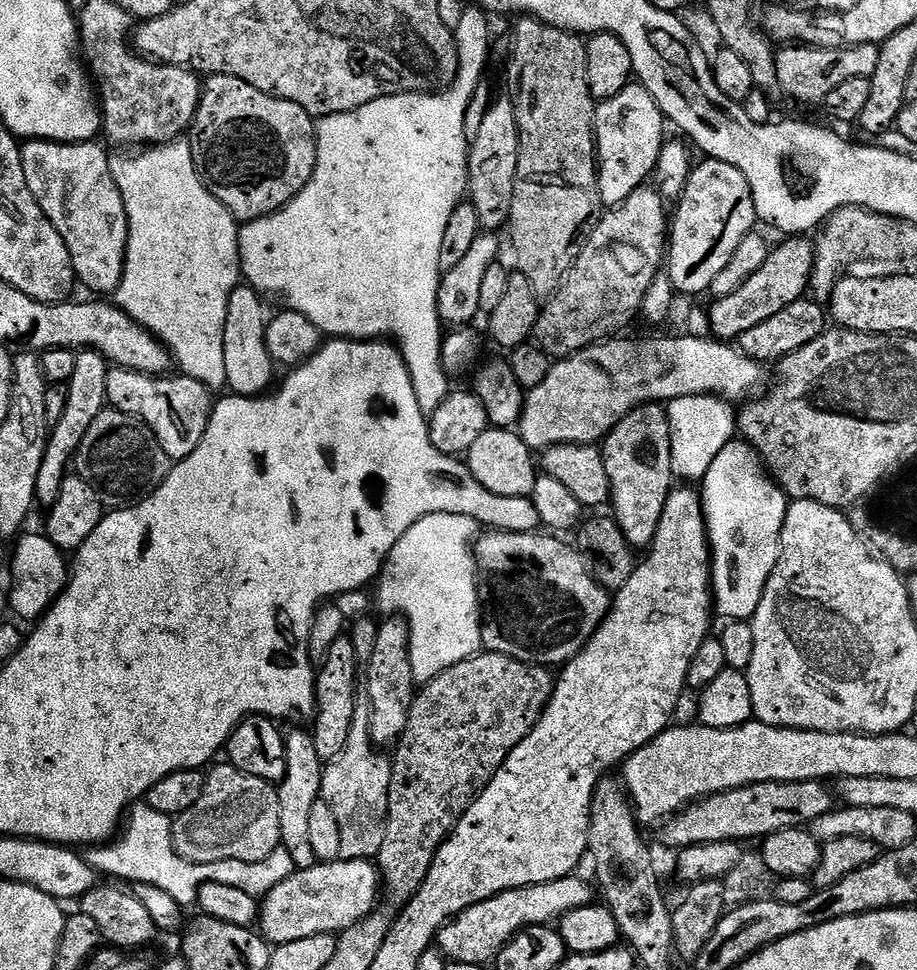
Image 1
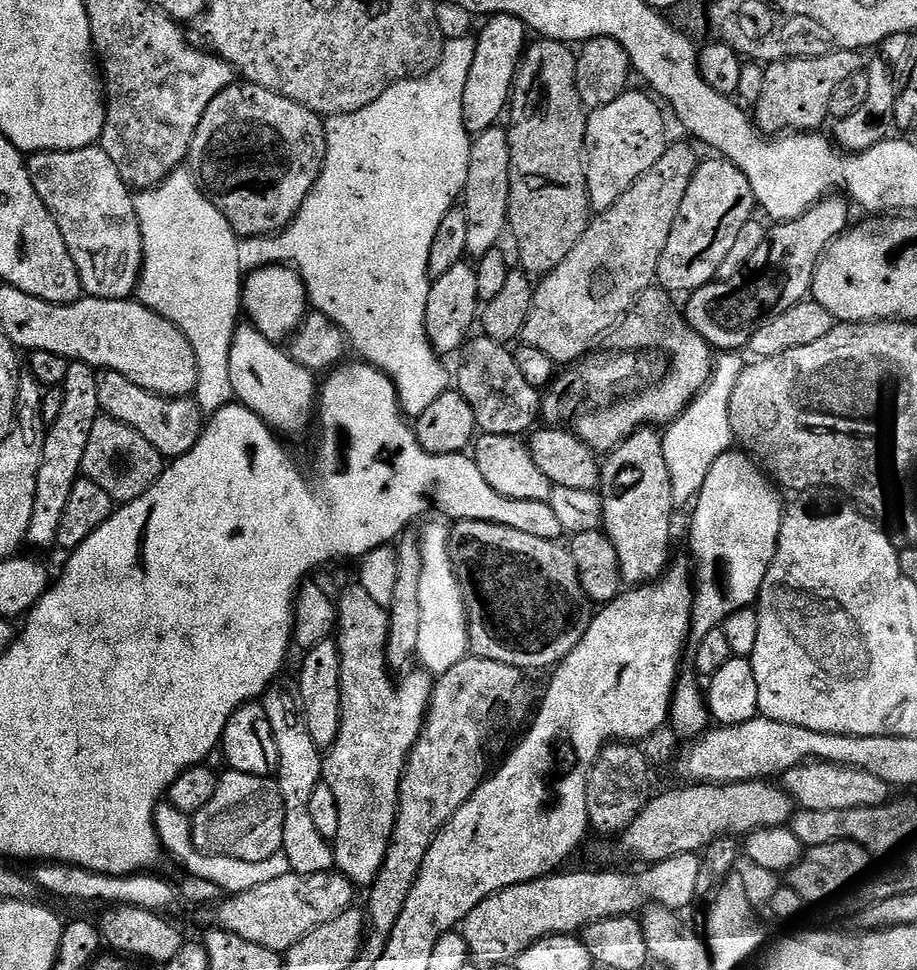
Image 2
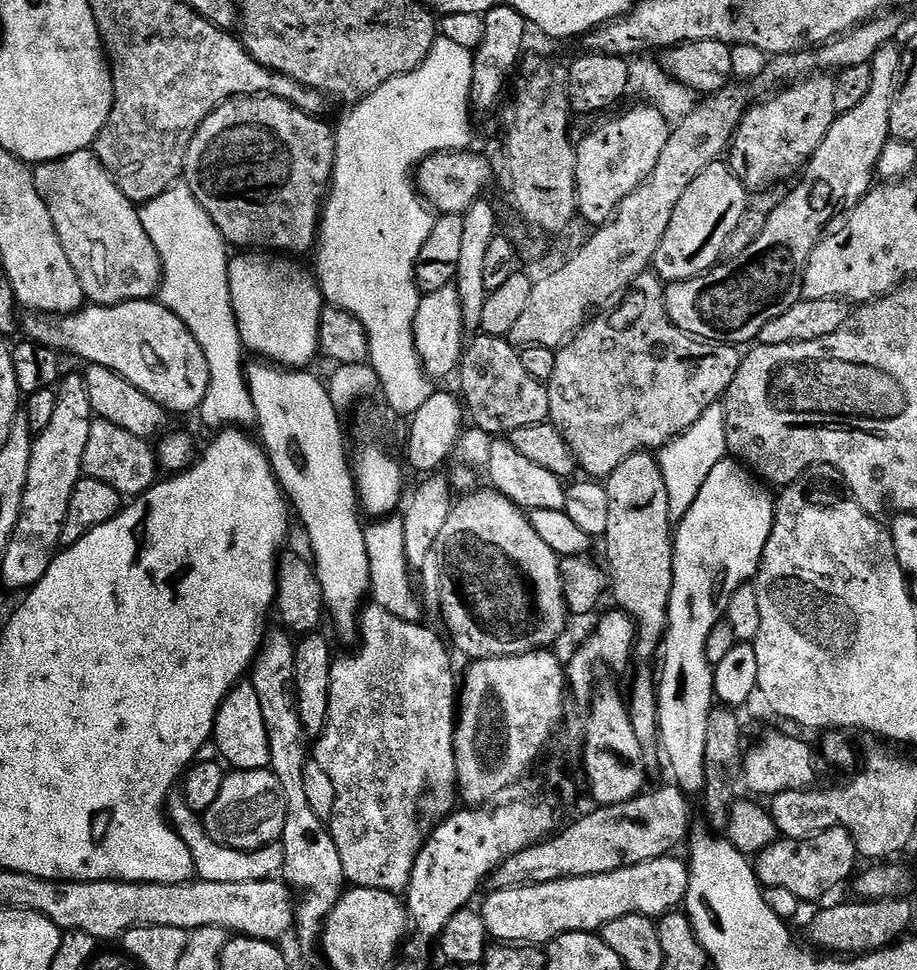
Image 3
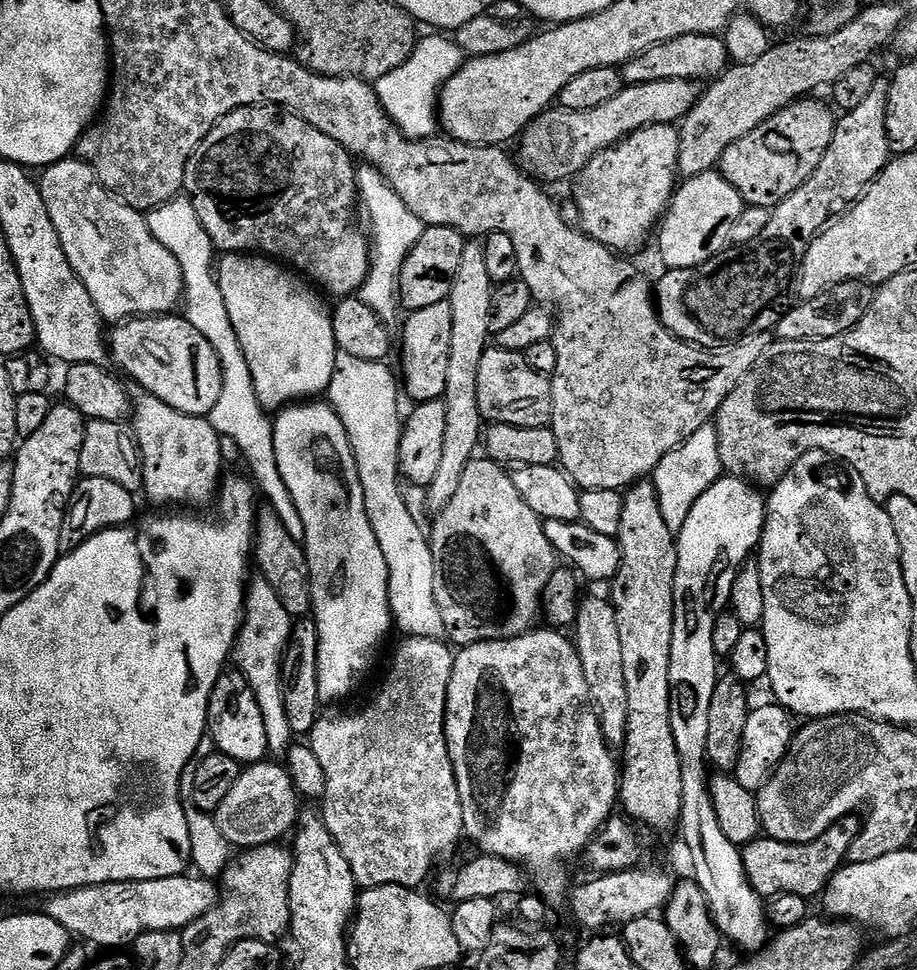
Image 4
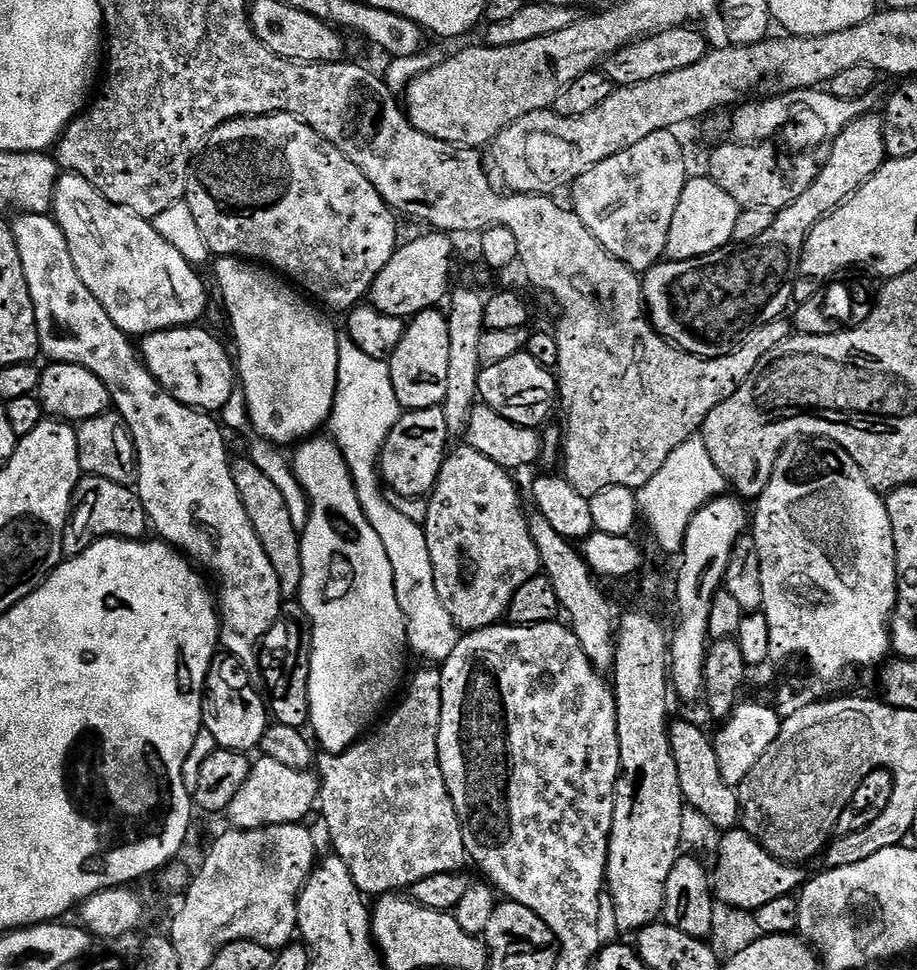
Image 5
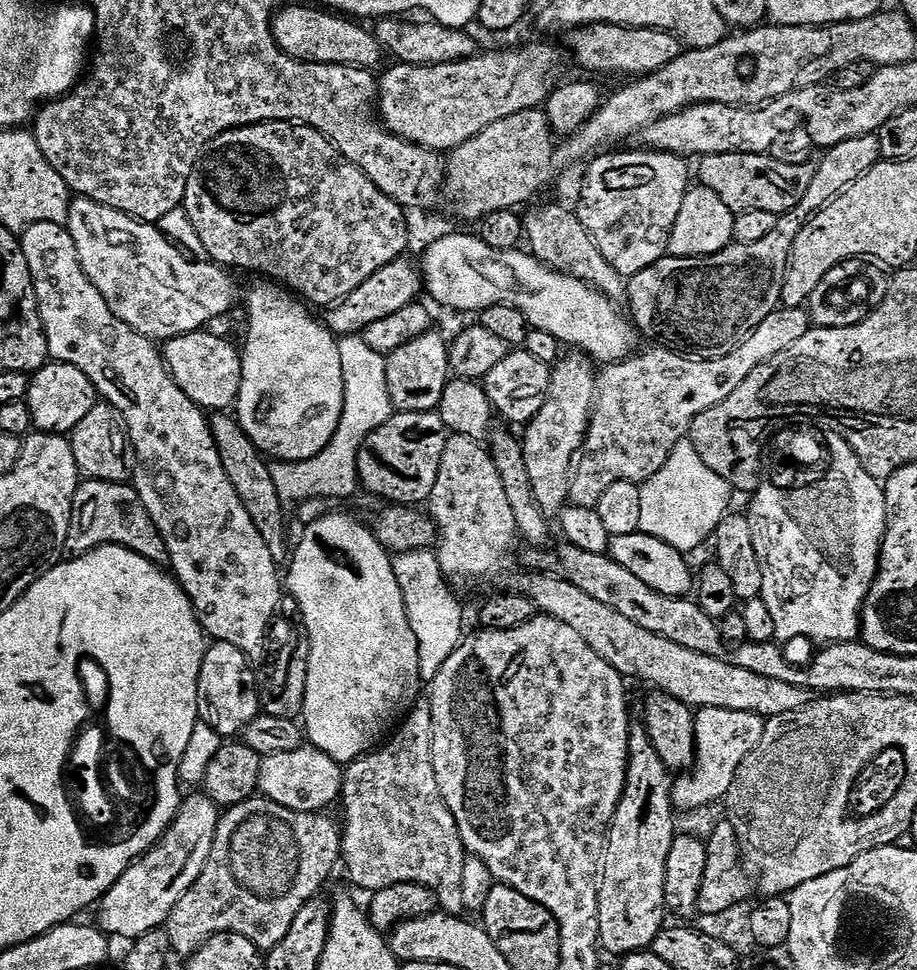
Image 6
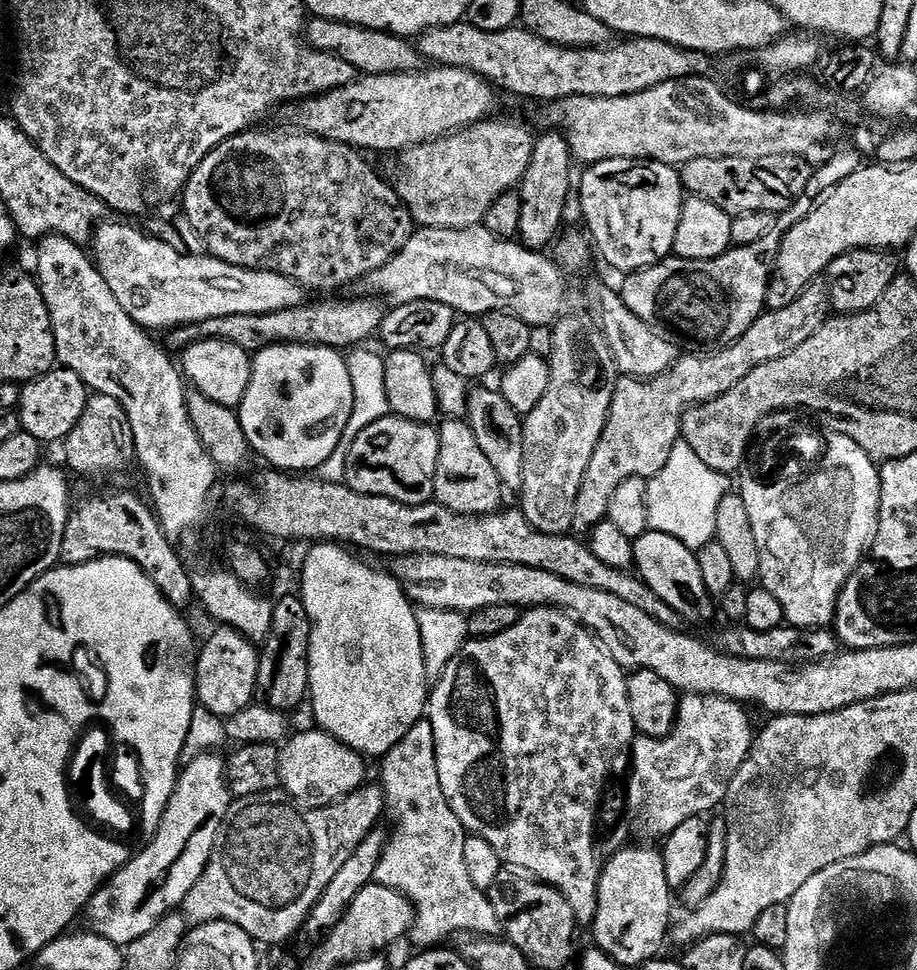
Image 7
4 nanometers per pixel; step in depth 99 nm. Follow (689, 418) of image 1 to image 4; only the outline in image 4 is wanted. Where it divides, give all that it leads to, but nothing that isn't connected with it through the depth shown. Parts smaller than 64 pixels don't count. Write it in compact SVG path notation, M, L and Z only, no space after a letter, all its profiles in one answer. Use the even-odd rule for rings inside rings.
M711 423L704 424L702 430L694 430L694 434L690 434L690 438L686 438L682 446L678 446L670 454L666 454L662 462L658 462L650 483L656 488L662 518L673 534L679 534L682 526L686 526L686 518L690 518L694 502L698 502L698 498L702 498L702 494L706 494L706 490L710 490L712 483L719 480L721 475L718 436Z

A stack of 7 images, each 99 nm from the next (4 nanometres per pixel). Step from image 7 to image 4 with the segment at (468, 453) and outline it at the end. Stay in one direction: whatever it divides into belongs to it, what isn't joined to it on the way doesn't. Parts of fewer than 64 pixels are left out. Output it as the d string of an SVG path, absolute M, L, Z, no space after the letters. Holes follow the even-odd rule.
M473 458L466 466L466 470L462 470L462 480L458 482L458 490L450 498L447 506L435 517L435 520L436 525L433 526L432 532L430 528L430 543L434 554L434 598L438 602L438 610L442 610L445 637L453 645L467 646L477 644L479 640L509 640L515 636L521 636L524 632L533 631L535 624L532 623L535 622L536 616L538 620L541 615L544 591L558 566L558 557L554 546L550 546L550 538L546 538L544 521L538 514L534 514L534 510L530 510L530 506L526 506L526 502L522 502L522 494L518 494L511 475L494 460Z

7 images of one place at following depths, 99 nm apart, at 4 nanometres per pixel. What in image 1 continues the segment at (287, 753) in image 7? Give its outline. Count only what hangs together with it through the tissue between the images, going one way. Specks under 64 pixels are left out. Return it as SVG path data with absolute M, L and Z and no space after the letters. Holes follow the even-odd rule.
M233 764L228 766L213 767L211 771L204 777L204 789L202 790L202 798L198 798L198 802L194 802L194 806L190 806L190 810L186 810L182 815L175 817L172 822L172 841L174 842L174 850L186 862L194 862L195 864L209 864L210 862L226 862L233 860L234 862L262 862L266 858L270 858L270 854L274 854L276 848L281 847L280 831L282 830L280 807L278 806L278 794L276 793L277 785L270 780L262 778L254 778L254 774L246 774L242 770L235 768Z

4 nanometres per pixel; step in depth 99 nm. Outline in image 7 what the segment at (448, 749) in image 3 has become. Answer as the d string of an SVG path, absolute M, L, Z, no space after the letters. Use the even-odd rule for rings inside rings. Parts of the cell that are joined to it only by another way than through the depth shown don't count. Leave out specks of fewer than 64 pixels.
M419 720L382 758L379 787L392 816L400 820L396 833L387 837L376 867L375 883L407 896L416 909L410 940L420 946L438 946L455 932L492 938L501 931L489 893L470 882L466 870L466 833L458 814L450 810L438 782L436 743L431 720Z

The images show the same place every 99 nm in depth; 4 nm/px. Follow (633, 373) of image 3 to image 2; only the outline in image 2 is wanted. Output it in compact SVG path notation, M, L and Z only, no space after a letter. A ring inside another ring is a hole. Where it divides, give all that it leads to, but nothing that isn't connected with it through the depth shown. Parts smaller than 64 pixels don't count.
M659 286L648 288L637 298L636 305L629 310L628 315L620 321L615 329L615 347L619 351L641 354L668 352L672 361L668 364L668 373L665 376L663 373L651 386L645 387L635 394L628 394L617 399L612 402L617 402L617 404L612 404L609 408L600 408L597 412L586 413L574 425L576 435L582 442L586 442L586 446L590 446L593 452L597 454L612 452L640 428L671 424L673 420L677 420L686 411L688 403L712 379L714 367L712 345L707 344L694 329L688 326L688 317L682 311L681 305L679 308L672 300L675 300L673 293L666 292Z

